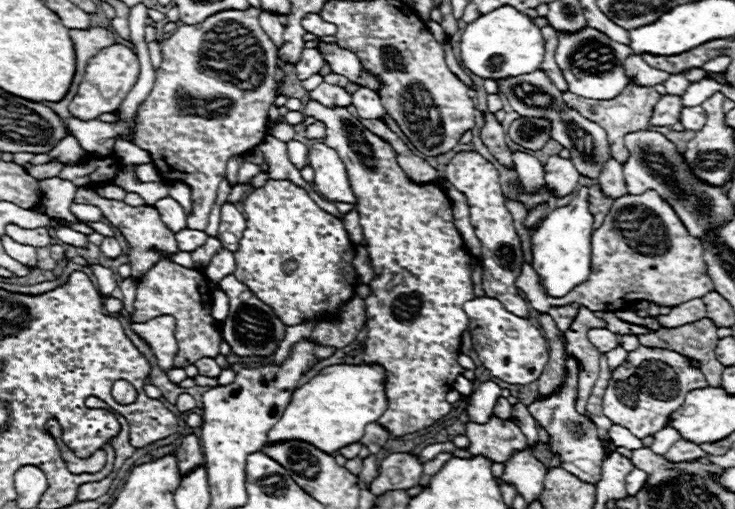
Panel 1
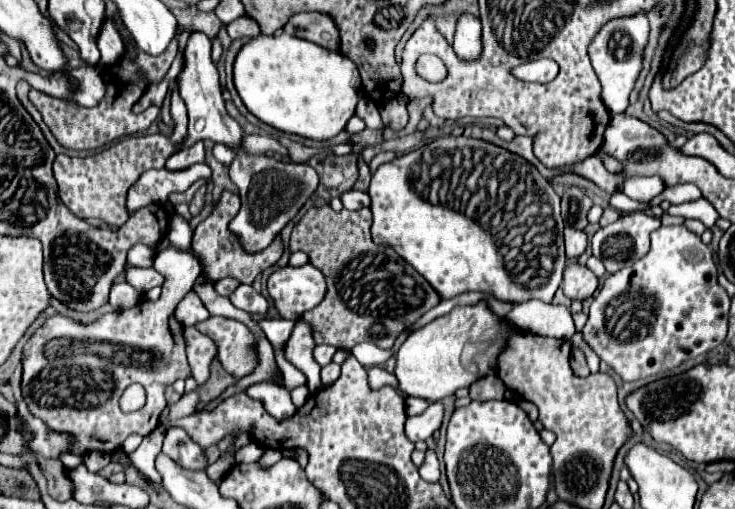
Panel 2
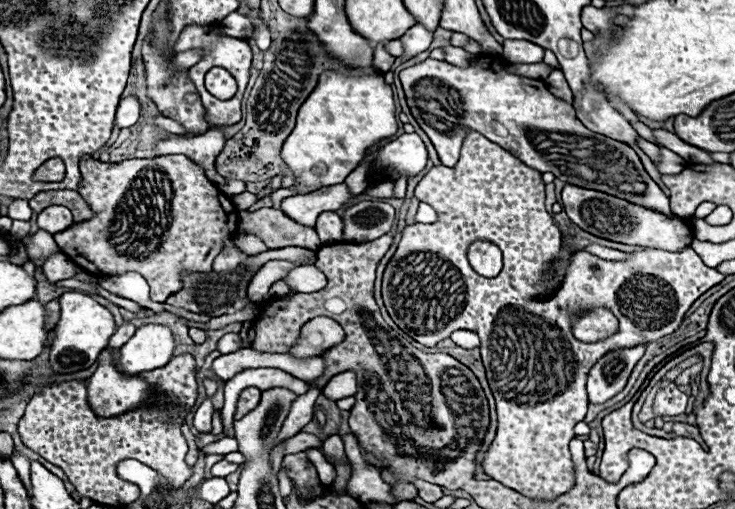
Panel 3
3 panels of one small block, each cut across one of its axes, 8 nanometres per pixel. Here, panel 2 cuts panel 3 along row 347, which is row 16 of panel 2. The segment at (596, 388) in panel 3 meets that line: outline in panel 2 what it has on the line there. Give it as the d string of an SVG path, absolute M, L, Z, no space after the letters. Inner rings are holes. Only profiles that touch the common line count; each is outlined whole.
M636 14L632 18L614 18L602 26L602 30L596 34L596 38L592 40L592 44L588 48L592 66L602 84L602 100L610 114L624 112L628 106L630 92L634 90L634 84L642 70L648 34L650 34L650 24L644 14Z

